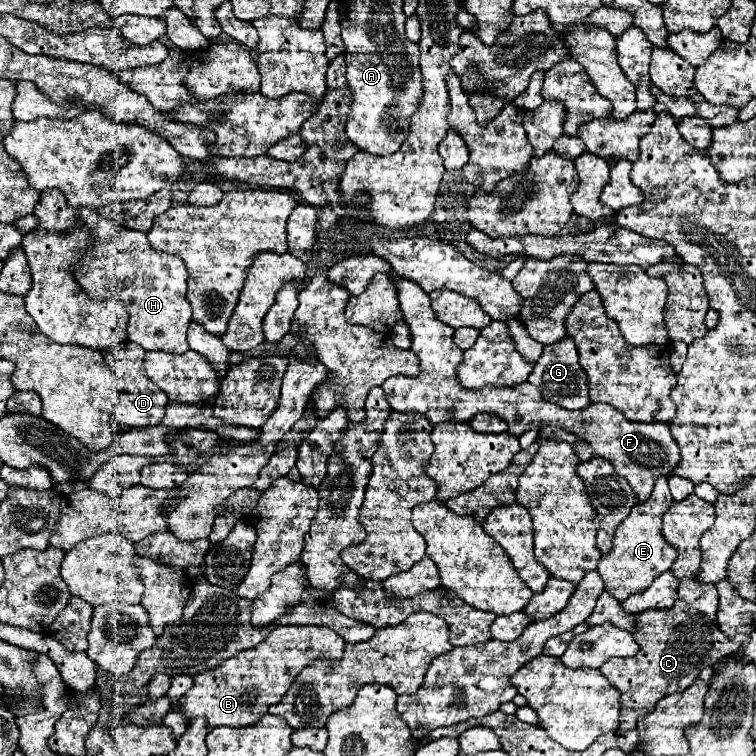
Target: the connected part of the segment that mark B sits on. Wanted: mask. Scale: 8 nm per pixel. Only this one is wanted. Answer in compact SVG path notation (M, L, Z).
M276 626L256 648L244 650L214 670L194 676L194 686L180 698L180 710L186 718L204 716L214 726L244 728L254 726L272 704L278 704L294 678L318 658L340 660L344 654L344 638L326 626Z

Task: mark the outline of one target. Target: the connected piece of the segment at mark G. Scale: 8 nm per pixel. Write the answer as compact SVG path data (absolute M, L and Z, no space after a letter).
M564 336L560 342L554 342L552 346L544 346L544 352L538 358L536 368L530 374L528 382L538 386L542 390L542 396L548 402L558 404L558 406L562 406L566 410L580 410L580 408L586 408L590 404L590 398L588 398L588 376L580 368L578 350L576 350L576 344L572 342L570 336Z

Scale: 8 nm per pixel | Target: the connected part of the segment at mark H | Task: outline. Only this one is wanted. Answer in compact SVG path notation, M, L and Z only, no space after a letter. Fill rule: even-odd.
M56 188L40 192L40 202L34 206L34 214L40 220L38 228L48 232L68 232L76 228L78 218L90 228L94 234L94 246L78 262L76 280L92 298L116 296L126 304L130 314L126 332L128 340L140 344L144 350L164 350L176 354L184 354L188 350L186 330L192 320L192 310L190 302L186 300L188 274L180 258L152 250L144 232L120 228L114 220L100 216L96 210L68 206ZM116 284L126 284L128 288L124 288L120 294L112 294L108 288Z

